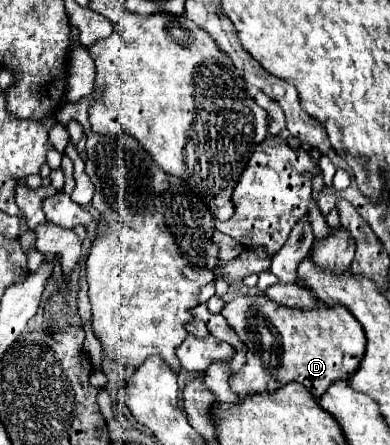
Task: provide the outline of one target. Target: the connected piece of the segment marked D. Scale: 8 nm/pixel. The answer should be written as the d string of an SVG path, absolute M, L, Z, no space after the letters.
M247 294L225 304L221 314L247 346L247 364L241 368L241 372L233 372L233 380L229 382L231 390L241 398L249 396L251 392L271 392L289 382L301 382L315 398L319 398L335 380L349 380L365 354L365 332L357 318L353 318L353 314L341 306L329 308L327 304L319 304L315 308L301 310L277 304L263 294Z

